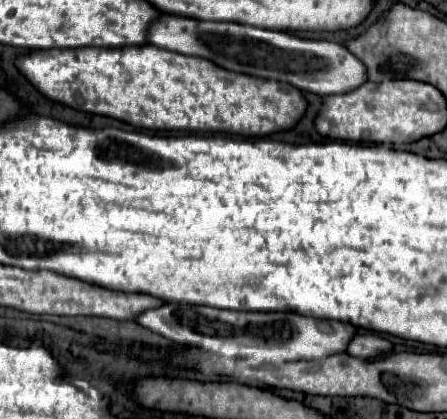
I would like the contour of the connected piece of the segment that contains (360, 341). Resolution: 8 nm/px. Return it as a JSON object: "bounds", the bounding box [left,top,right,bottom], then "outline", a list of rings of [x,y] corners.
{"bounds":[347,333,393,359],"outline":[[[365,333],[365,335],[355,335],[353,341],[349,343],[349,349],[347,353],[353,355],[353,357],[359,357],[359,359],[373,359],[373,357],[379,357],[383,353],[389,353],[393,349],[393,343],[379,337],[379,335],[371,335],[371,333]]]}

